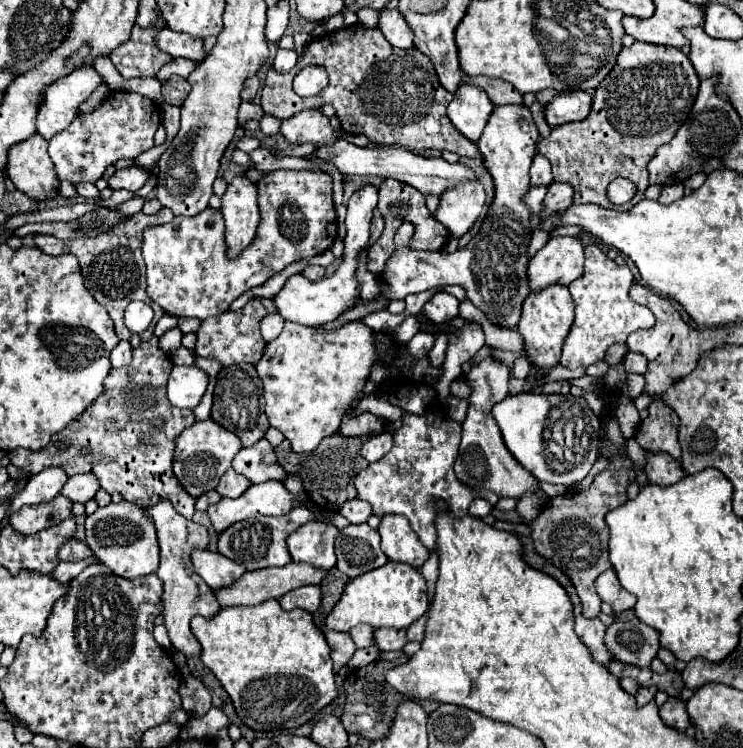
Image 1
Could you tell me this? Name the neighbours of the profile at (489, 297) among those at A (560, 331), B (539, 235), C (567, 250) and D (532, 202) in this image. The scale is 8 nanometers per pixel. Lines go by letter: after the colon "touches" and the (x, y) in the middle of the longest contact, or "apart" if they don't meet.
A: touches (521, 309)
B: touches (530, 241)
C: touches (527, 275)
D: touches (527, 206)

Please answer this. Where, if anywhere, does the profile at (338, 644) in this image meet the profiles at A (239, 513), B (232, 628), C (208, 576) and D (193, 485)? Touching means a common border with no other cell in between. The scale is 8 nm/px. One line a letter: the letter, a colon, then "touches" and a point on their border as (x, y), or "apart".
A: apart
B: touches (329, 650)
C: apart
D: apart

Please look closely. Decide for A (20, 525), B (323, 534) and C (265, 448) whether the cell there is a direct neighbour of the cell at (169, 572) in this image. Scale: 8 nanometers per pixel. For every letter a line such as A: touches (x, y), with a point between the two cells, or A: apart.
A: apart
B: apart
C: apart

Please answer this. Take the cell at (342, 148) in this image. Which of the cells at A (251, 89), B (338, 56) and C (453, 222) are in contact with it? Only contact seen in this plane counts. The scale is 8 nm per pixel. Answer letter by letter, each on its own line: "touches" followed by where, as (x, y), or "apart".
A: apart
B: touches (392, 145)
C: touches (457, 185)

